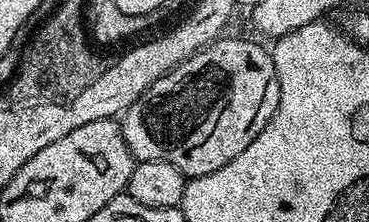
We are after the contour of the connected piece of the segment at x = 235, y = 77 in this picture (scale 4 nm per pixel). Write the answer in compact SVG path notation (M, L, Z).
M220 37L189 60L177 64L161 80L157 80L121 116L123 139L136 162L165 160L188 179L200 178L217 168L225 168L233 156L245 152L251 141L269 124L279 106L279 81L271 51L247 38Z

